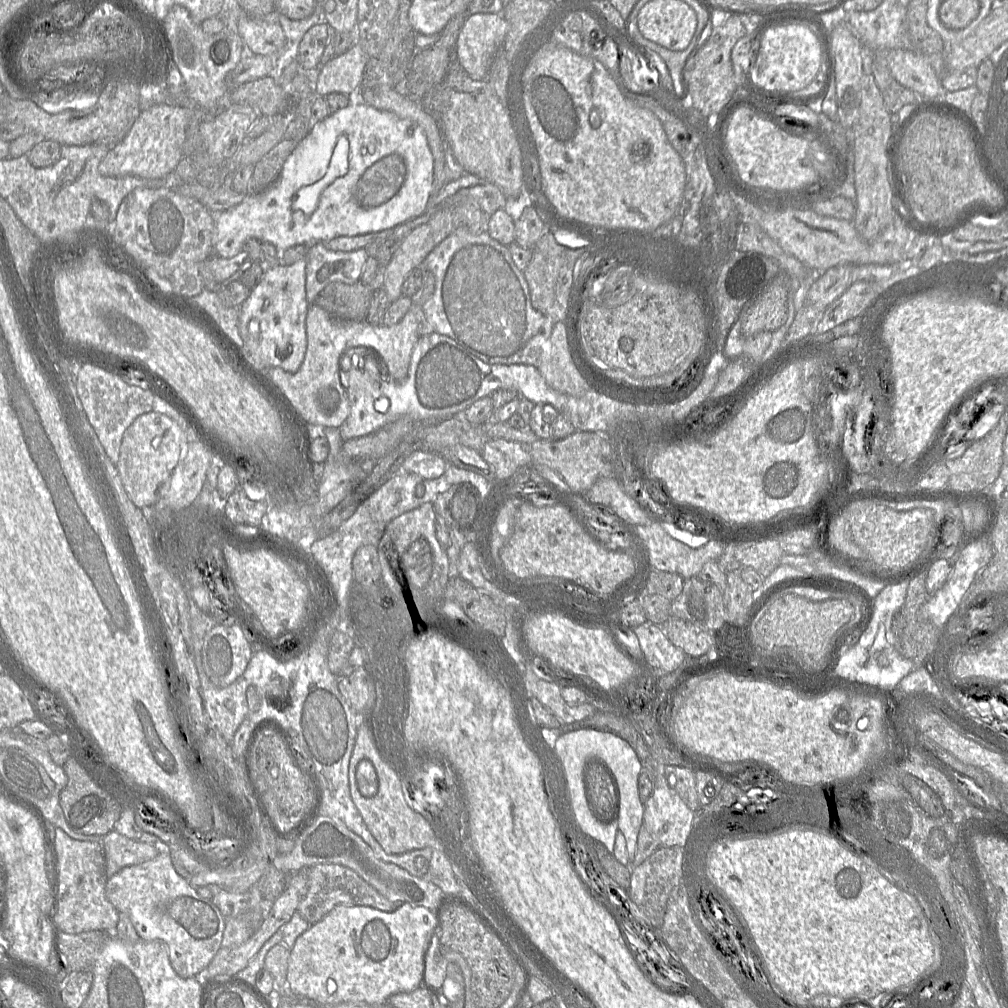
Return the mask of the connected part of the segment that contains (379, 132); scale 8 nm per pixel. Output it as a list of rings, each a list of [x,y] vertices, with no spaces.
[[[352,101],[347,108],[330,114],[325,120],[314,126],[286,159],[279,177],[265,192],[258,195],[247,193],[245,199],[237,206],[222,213],[212,213],[216,215],[213,253],[221,258],[233,258],[243,250],[244,243],[250,238],[269,242],[277,248],[277,251],[283,251],[295,245],[310,245],[327,242],[341,236],[358,236],[394,229],[424,213],[432,195],[433,173],[433,155],[423,129],[416,122],[410,119],[401,119],[390,112],[380,111],[362,101]]]

